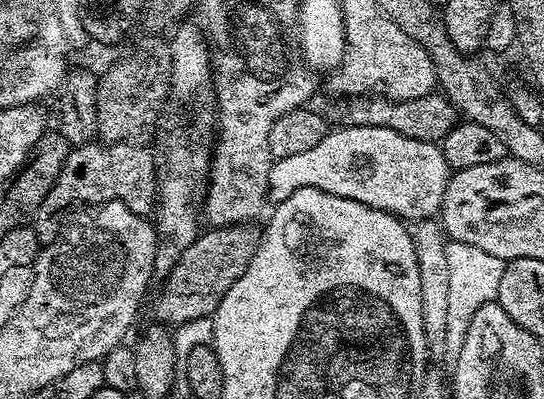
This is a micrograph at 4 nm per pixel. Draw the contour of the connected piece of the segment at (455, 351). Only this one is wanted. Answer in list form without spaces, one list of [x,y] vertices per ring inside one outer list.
[[[447,241],[446,251],[449,273],[446,358],[453,360],[460,356],[460,348],[464,348],[464,336],[468,336],[468,324],[472,324],[472,316],[476,316],[484,304],[497,299],[504,263],[499,258],[488,258],[484,248],[464,242]]]

